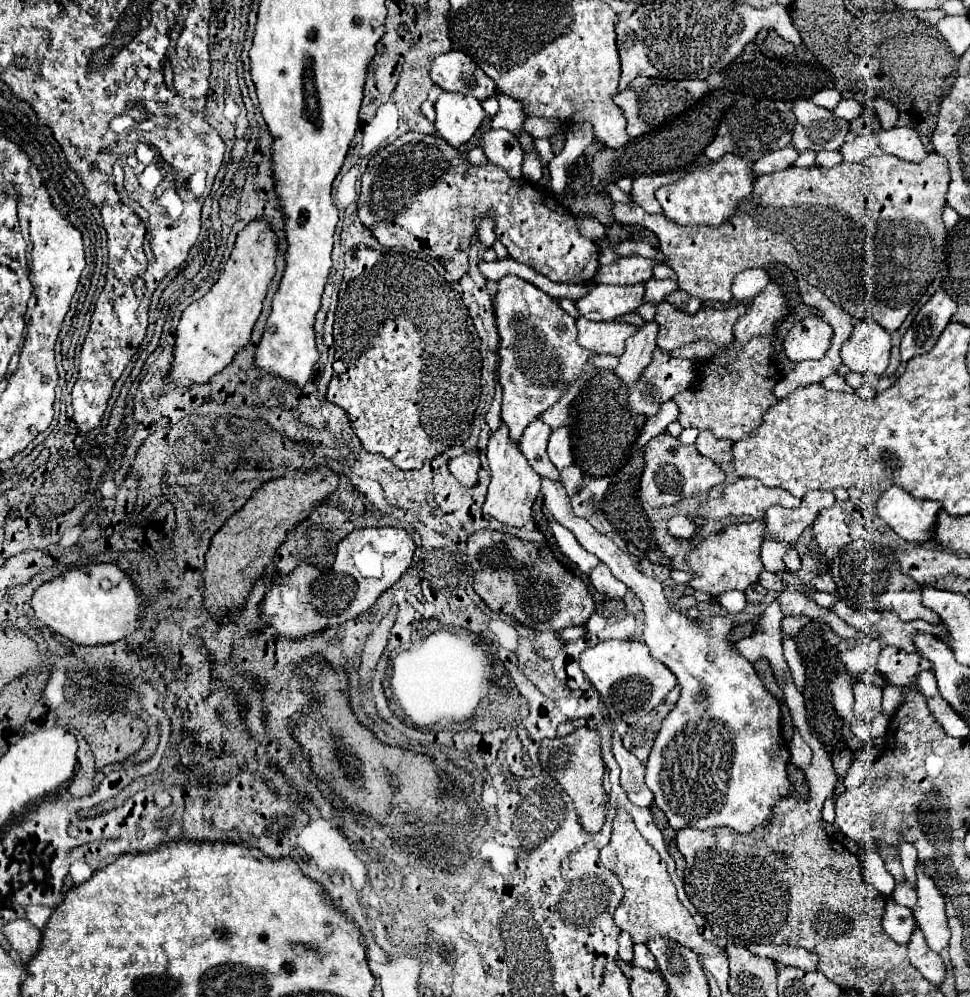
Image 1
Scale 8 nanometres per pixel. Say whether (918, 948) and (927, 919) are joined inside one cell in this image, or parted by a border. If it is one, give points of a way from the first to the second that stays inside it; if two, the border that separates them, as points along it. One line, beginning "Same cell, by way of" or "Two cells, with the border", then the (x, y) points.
Two cells, with the border (917, 924), (920, 925), (920, 929), (924, 932), (924, 937), (927, 939), (928, 945), (934, 951), (936, 951), (936, 953), (940, 954)

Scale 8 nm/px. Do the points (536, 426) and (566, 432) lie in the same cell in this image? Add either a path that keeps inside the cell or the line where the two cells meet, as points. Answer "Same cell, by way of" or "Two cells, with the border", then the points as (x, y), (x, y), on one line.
Two cells, with the border (553, 429), (552, 434), (550, 435), (547, 452), (550, 461), (552, 461), (552, 463), (556, 466), (556, 469), (558, 469), (558, 471), (560, 472)

